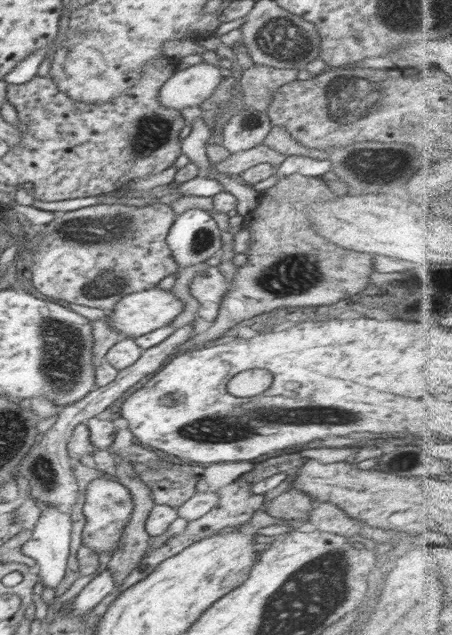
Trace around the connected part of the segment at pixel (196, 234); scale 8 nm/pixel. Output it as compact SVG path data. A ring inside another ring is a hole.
M198 208L178 214L170 227L166 242L180 268L205 262L221 250L222 231L214 218Z

